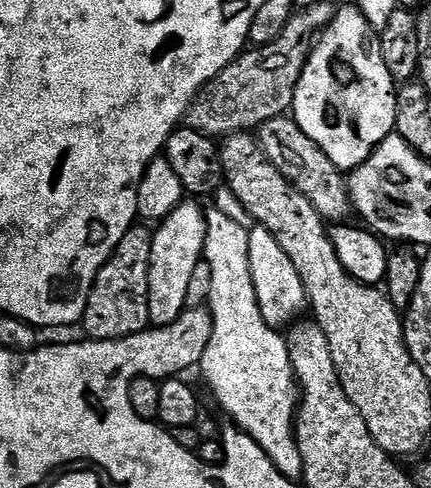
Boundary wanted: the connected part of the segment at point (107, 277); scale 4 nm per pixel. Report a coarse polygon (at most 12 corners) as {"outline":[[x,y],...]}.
{"outline":[[136,225],[99,270],[88,340],[148,330],[150,230]]}

